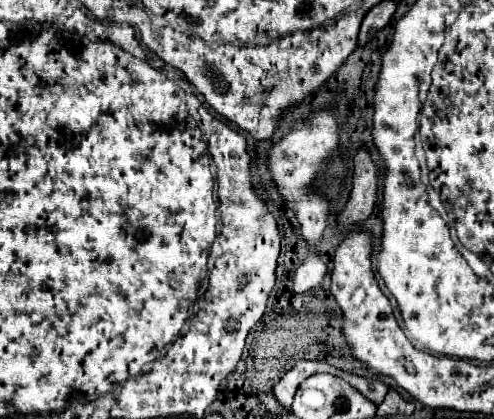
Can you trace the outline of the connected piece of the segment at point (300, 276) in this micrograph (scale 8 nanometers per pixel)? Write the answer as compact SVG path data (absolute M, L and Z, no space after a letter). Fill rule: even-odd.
M318 257L306 259L296 269L296 275L294 275L294 293L304 293L304 291L320 285L326 273L328 273L328 267Z

